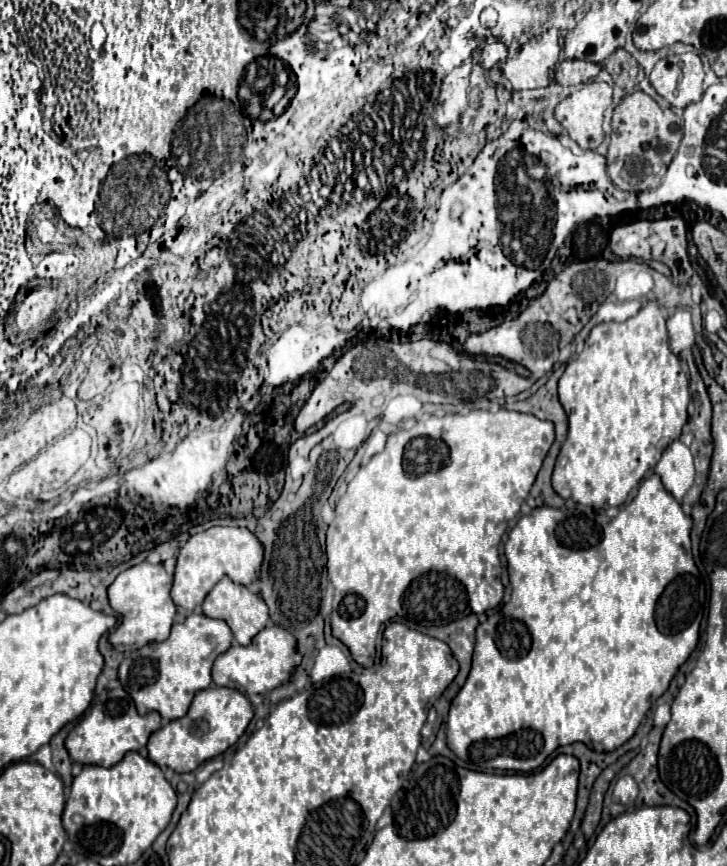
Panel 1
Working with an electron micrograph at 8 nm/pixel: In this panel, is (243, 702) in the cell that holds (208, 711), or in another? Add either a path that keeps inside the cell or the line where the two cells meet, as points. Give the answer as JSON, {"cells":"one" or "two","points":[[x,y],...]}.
{"cells":"one","points":[[224,713]]}

